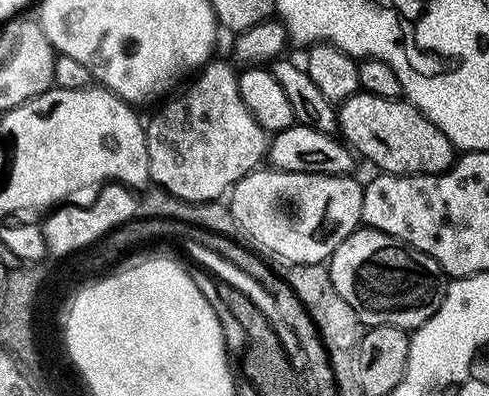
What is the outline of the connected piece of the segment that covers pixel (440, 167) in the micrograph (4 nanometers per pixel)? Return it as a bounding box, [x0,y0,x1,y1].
[337,90,457,176]

